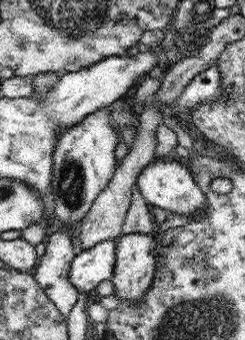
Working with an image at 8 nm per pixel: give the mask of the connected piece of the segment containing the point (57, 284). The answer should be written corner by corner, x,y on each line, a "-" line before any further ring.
66,226
48,237
47,251
40,257
34,279
57,306
62,317
68,317
78,301
79,292
70,284
70,267
77,257
72,238
77,226

